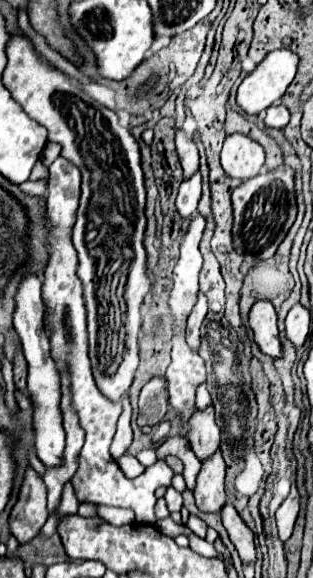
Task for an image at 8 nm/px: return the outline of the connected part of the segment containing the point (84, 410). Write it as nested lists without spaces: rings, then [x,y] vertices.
[[[58,156],[50,166],[50,184],[48,184],[48,227],[51,234],[47,241],[52,258],[44,272],[42,302],[44,302],[46,330],[50,332],[52,358],[58,364],[64,364],[70,372],[72,408],[76,410],[80,426],[86,432],[86,442],[84,442],[80,458],[78,458],[80,466],[72,478],[72,486],[74,486],[74,494],[76,494],[78,502],[130,508],[130,510],[134,510],[136,520],[140,520],[142,524],[154,524],[156,522],[154,490],[158,486],[170,486],[174,472],[164,460],[158,460],[156,464],[146,468],[144,474],[140,474],[138,478],[132,480],[132,478],[124,476],[124,472],[118,468],[118,464],[114,462],[114,458],[108,452],[114,432],[116,432],[116,420],[122,412],[122,406],[108,402],[100,394],[98,386],[94,384],[92,370],[90,370],[86,308],[84,308],[84,298],[82,298],[82,284],[76,276],[78,258],[76,258],[76,250],[72,246],[72,226],[74,226],[76,208],[78,208],[78,198],[80,198],[80,170],[66,158]]]

